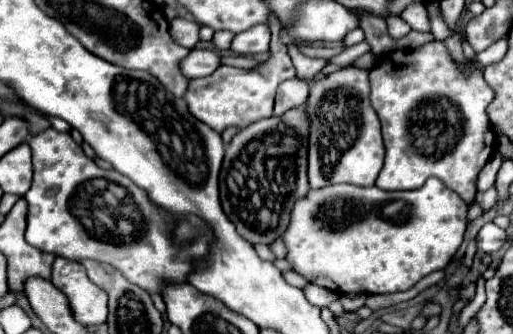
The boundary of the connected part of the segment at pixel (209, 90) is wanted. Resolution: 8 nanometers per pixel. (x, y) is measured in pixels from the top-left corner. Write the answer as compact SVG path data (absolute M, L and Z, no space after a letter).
M269 19L271 27L271 59L261 63L255 69L237 69L237 67L219 67L213 75L203 79L191 79L189 89L185 93L185 101L189 105L189 111L203 123L207 123L211 129L223 133L227 127L239 127L245 129L247 125L255 123L257 119L265 119L273 115L273 99L277 85L285 79L295 77L295 67L291 63L291 57L287 55L287 47L281 43L281 25L277 19Z

